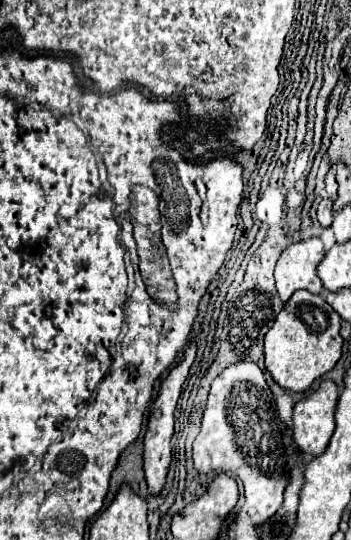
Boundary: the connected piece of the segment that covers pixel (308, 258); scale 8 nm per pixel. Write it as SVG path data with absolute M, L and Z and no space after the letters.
M310 238L288 246L276 264L276 290L282 302L296 290L308 290L312 294L320 294L324 284L316 278L316 266L324 256L322 240Z

